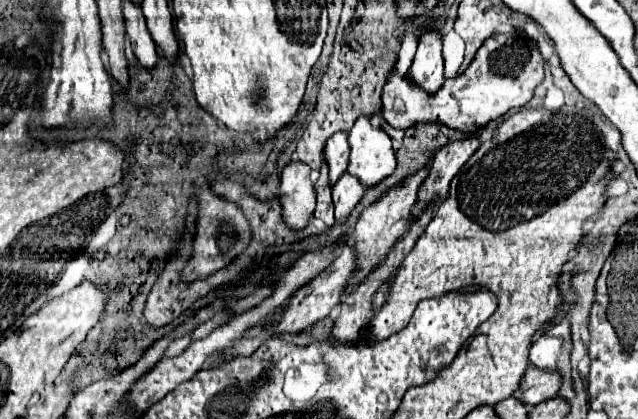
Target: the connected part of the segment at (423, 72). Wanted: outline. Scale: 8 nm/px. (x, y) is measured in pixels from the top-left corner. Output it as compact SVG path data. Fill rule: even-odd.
M426 32L420 42L408 72L412 84L420 86L428 94L436 94L444 84L444 58L442 58L442 38L438 32Z

